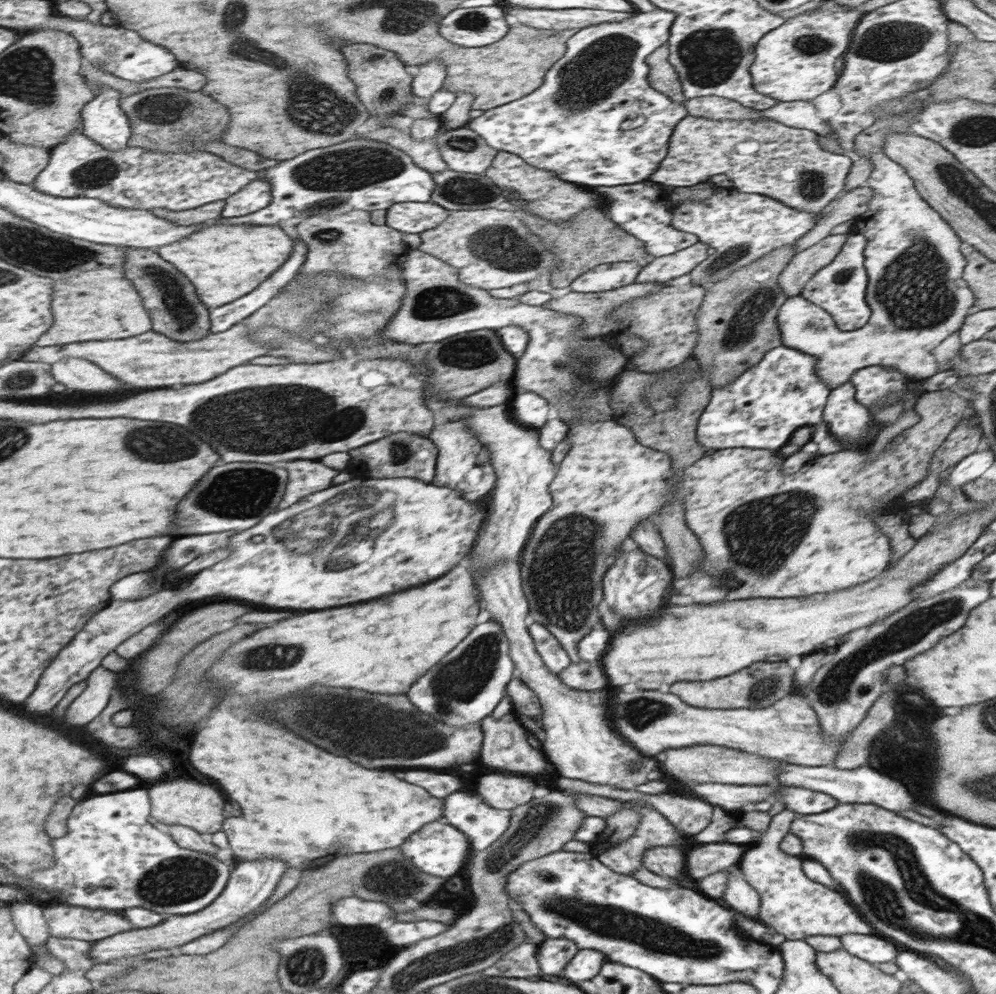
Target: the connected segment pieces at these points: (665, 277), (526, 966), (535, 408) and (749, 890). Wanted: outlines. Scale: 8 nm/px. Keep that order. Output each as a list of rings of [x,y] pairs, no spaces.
[[[700,241],[675,252],[674,254],[656,257],[641,267],[635,282],[640,284],[668,284],[678,276],[684,276],[694,270],[707,256],[709,246]]]
[[[526,938],[524,942],[510,952],[506,952],[500,960],[494,963],[488,968],[480,971],[480,973],[491,977],[506,977],[506,978],[530,978],[530,976],[538,976],[542,974],[540,962],[536,962],[536,946],[534,944],[528,944],[530,940]]]
[[[532,392],[514,395],[509,406],[517,422],[538,430],[554,415],[549,402]]]
[[[740,864],[732,867],[734,872],[727,874],[726,889],[722,900],[729,904],[736,912],[737,917],[744,915],[750,919],[760,920],[761,916],[761,895],[754,889],[753,885],[745,879]]]

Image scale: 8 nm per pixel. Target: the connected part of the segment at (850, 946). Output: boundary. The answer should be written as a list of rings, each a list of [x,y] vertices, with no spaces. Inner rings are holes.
[[[844,934],[839,940],[843,950],[857,955],[858,958],[865,959],[866,962],[872,962],[876,965],[894,962],[896,954],[900,950],[896,950],[894,944],[890,944],[882,938],[876,938],[876,936],[879,934]]]

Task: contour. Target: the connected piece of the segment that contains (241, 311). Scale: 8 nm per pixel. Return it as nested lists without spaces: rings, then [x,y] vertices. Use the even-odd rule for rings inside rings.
[[[283,226],[284,230],[292,236],[297,243],[294,256],[277,273],[274,273],[268,281],[264,282],[260,288],[254,290],[244,298],[239,298],[236,302],[230,302],[226,306],[218,306],[211,309],[210,320],[212,320],[212,333],[219,334],[227,332],[241,324],[261,308],[264,308],[273,298],[282,294],[286,288],[301,273],[304,263],[308,261],[310,248],[308,244],[300,238],[298,226]]]

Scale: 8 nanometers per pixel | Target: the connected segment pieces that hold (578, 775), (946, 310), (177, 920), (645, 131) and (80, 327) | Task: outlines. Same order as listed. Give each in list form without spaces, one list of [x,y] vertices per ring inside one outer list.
[[[514,560],[498,562],[490,566],[490,574],[480,578],[476,584],[482,590],[486,619],[494,619],[502,625],[511,644],[513,661],[517,663],[517,676],[536,693],[542,706],[542,717],[536,720],[546,732],[546,738],[542,738],[542,750],[554,764],[557,774],[564,778],[612,786],[618,790],[630,790],[646,784],[650,776],[654,776],[652,770],[658,762],[654,757],[642,754],[613,726],[613,715],[610,713],[610,700],[613,699],[608,689],[582,691],[566,686],[536,652],[526,626],[526,616],[531,611],[524,593],[520,563]]]
[[[884,151],[868,152],[866,158],[873,166],[867,186],[874,190],[874,194],[868,202],[868,210],[855,220],[854,231],[862,232],[867,240],[864,256],[869,278],[865,299],[871,308],[868,323],[859,330],[839,331],[832,322],[830,313],[800,295],[787,298],[777,312],[781,342],[787,348],[792,347],[793,350],[817,359],[817,374],[824,382],[828,382],[830,392],[847,384],[853,373],[868,366],[892,366],[916,379],[934,376],[938,372],[938,366],[934,361],[933,349],[950,334],[961,330],[975,300],[974,293],[963,280],[967,265],[966,248],[957,231],[916,189],[913,177],[901,163],[894,162]]]
[[[274,857],[256,859],[246,863],[239,862],[238,867],[235,867],[233,872],[231,884],[226,887],[225,892],[213,905],[194,914],[168,916],[168,919],[164,919],[160,925],[134,928],[128,932],[96,941],[90,952],[91,958],[96,958],[98,964],[106,964],[110,960],[138,956],[152,952],[152,950],[169,949],[176,951],[176,948],[181,948],[193,940],[222,930],[230,924],[236,924],[244,916],[256,912],[262,904],[266,904],[276,894],[280,882],[284,880],[284,876],[290,868],[291,865],[288,864],[288,861],[274,859]]]
[[[656,8],[652,12],[636,12],[632,17],[628,17],[628,19],[620,22],[604,22],[580,29],[569,38],[568,52],[557,62],[556,66],[549,70],[544,84],[540,88],[524,98],[518,98],[518,100],[505,105],[484,111],[482,115],[470,120],[467,128],[477,132],[478,136],[486,140],[488,146],[498,151],[517,154],[520,158],[525,159],[527,163],[530,163],[530,166],[540,168],[540,170],[550,170],[550,172],[558,174],[558,178],[565,179],[566,182],[583,185],[584,187],[636,184],[637,182],[652,179],[654,172],[657,172],[661,162],[666,158],[670,140],[673,138],[676,127],[680,125],[682,120],[685,120],[686,116],[690,116],[690,112],[686,110],[685,103],[674,101],[650,84],[651,67],[648,64],[648,56],[661,44],[667,42],[669,39],[669,28],[674,19],[676,19],[674,12],[664,10],[664,8]]]
[[[114,266],[100,270],[86,270],[72,278],[56,280],[56,294],[54,294],[53,310],[56,316],[52,329],[39,341],[39,346],[73,345],[78,342],[102,341],[111,339],[126,339],[155,331],[153,315],[146,307],[145,298],[137,283],[129,278],[125,268]]]

